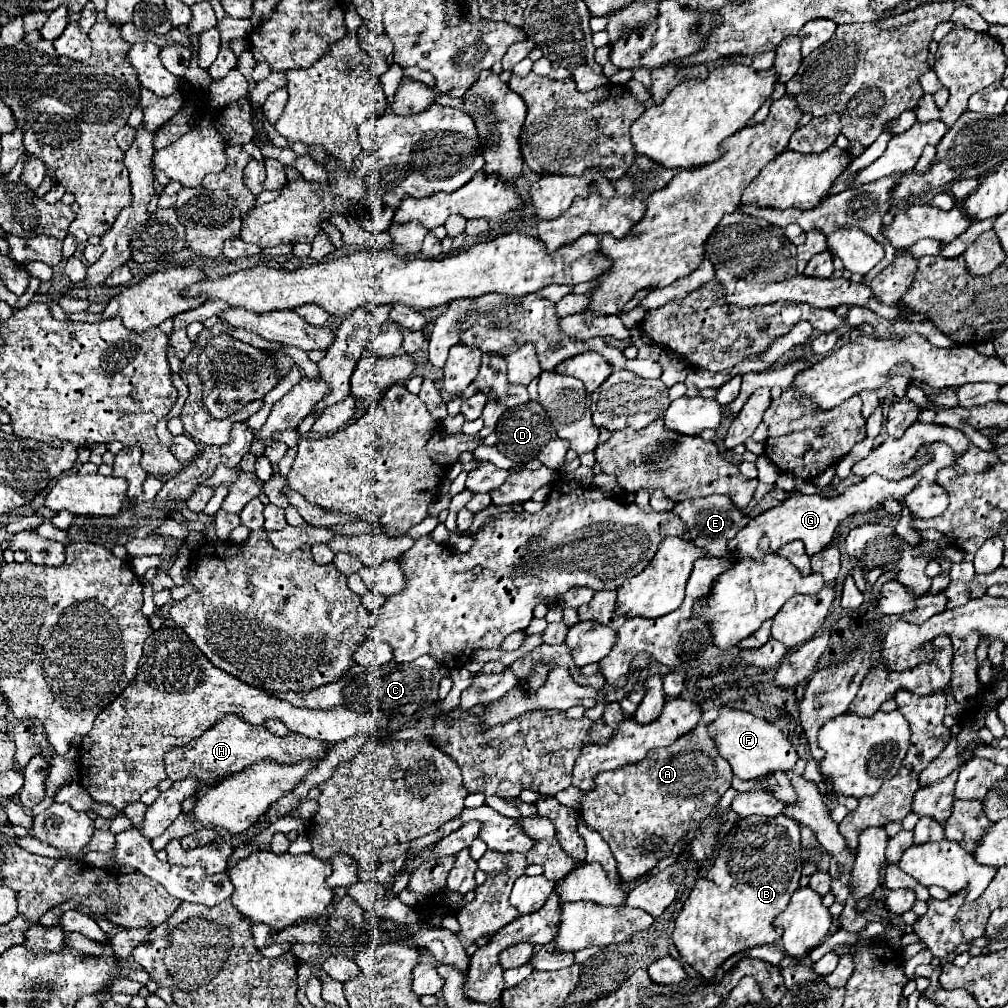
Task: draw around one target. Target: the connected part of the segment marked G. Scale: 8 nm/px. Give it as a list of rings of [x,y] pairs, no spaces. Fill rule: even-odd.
[[[935,443],[935,445],[925,445],[923,449],[919,449],[919,457],[927,459],[925,465],[921,465],[911,477],[903,477],[901,481],[887,481],[879,475],[869,475],[865,477],[861,483],[849,485],[841,495],[837,497],[819,497],[819,495],[793,495],[789,499],[785,499],[781,505],[767,509],[765,513],[761,513],[759,517],[751,519],[749,525],[729,543],[729,549],[737,549],[739,557],[751,557],[751,559],[761,559],[765,553],[757,549],[759,539],[763,535],[769,535],[769,553],[777,551],[781,545],[789,543],[789,541],[803,541],[807,555],[815,555],[819,553],[833,537],[837,525],[841,521],[845,521],[849,515],[863,515],[863,513],[875,513],[883,509],[883,503],[891,497],[895,501],[903,501],[905,495],[915,489],[915,485],[919,481],[931,481],[935,483],[935,477],[939,473],[939,469],[945,469],[947,465],[955,465],[955,453],[951,453],[949,445]]]

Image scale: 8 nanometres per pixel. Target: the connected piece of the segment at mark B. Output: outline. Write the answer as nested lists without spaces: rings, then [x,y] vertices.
[[[785,815],[743,817],[723,837],[721,845],[723,847],[719,849],[719,855],[709,869],[709,877],[697,879],[687,901],[683,903],[683,909],[675,919],[675,929],[673,929],[673,943],[679,955],[703,979],[713,979],[717,967],[735,953],[749,951],[757,945],[771,945],[783,935],[783,929],[775,927],[773,919],[787,907],[789,897],[799,887],[799,877],[801,877],[799,823],[795,823]]]

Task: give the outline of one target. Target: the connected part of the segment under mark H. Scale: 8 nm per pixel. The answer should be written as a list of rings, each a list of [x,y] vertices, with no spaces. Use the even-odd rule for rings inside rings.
[[[227,715],[223,721],[217,721],[211,729],[207,729],[201,737],[195,739],[195,745],[185,745],[179,749],[171,749],[165,757],[167,777],[175,781],[183,781],[187,777],[197,777],[197,781],[205,781],[205,785],[213,785],[221,777],[231,777],[235,773],[241,773],[249,765],[269,759],[279,765],[295,765],[305,759],[319,759],[325,757],[333,745],[327,745],[325,741],[315,741],[297,733],[289,733],[289,737],[275,737],[267,731],[265,725],[247,725],[241,717]]]

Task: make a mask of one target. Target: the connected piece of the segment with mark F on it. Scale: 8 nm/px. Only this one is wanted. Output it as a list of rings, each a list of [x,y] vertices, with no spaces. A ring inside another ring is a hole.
[[[723,707],[719,709],[719,717],[707,727],[707,731],[715,741],[719,757],[723,757],[731,765],[733,775],[737,775],[739,779],[757,779],[773,771],[789,771],[797,761],[797,753],[785,733],[747,711]]]

